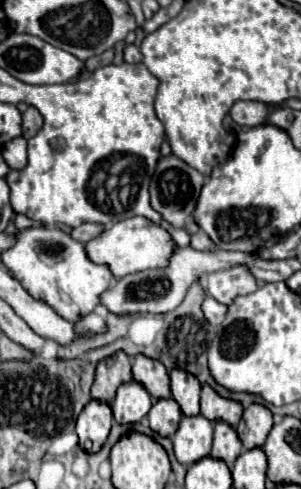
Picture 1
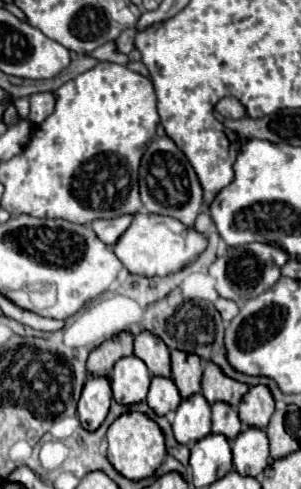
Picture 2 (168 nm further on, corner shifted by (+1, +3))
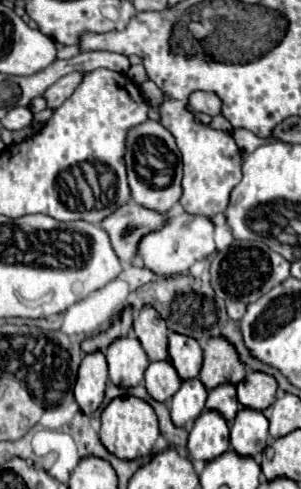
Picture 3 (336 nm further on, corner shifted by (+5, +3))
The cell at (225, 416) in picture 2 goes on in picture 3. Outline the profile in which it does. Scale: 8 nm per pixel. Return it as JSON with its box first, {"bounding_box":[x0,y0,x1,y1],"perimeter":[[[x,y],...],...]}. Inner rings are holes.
{"bounding_box":[205,384,241,424],"perimeter":[[[221,384],[219,388],[213,388],[209,392],[209,398],[207,398],[207,406],[205,410],[215,410],[219,412],[227,424],[231,424],[237,416],[237,412],[241,410],[241,404],[237,400],[237,394],[235,394],[235,386],[231,384]]]}

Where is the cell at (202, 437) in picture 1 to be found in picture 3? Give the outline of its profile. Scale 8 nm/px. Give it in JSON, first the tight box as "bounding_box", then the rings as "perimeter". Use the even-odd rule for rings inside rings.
{"bounding_box":[171,378,207,428],"perimeter":[[[199,378],[183,382],[179,392],[171,400],[173,424],[179,428],[187,428],[201,416],[201,412],[205,410],[205,402],[207,402],[207,390],[203,388]]]}

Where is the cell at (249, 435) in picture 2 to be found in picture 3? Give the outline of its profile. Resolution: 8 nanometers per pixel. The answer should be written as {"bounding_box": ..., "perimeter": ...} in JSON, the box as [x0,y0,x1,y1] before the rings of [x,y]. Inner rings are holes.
{"bounding_box":[231,408,269,458],"perimeter":[[[243,408],[237,412],[237,418],[231,426],[231,450],[243,458],[255,458],[267,446],[269,422],[263,412],[251,412]]]}

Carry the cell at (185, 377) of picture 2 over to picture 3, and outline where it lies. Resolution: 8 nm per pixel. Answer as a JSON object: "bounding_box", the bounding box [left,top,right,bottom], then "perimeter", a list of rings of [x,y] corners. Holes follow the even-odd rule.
{"bounding_box":[169,334,203,382],"perimeter":[[[169,334],[169,360],[175,366],[181,382],[185,382],[197,378],[203,362],[203,352],[197,340],[191,340],[189,336]]]}

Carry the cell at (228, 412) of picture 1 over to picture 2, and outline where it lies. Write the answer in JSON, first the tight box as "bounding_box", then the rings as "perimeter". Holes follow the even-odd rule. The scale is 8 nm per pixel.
{"bounding_box":[203,360,247,406],"perimeter":[[[211,360],[205,362],[205,372],[203,372],[203,396],[207,398],[209,404],[215,402],[227,402],[231,406],[237,406],[247,392],[247,384],[237,382],[229,376],[223,374],[223,370],[217,364],[211,364]]]}

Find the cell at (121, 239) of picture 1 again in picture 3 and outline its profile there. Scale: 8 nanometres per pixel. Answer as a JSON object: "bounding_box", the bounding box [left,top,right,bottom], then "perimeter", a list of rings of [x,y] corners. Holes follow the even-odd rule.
{"bounding_box":[137,214,215,278],"perimeter":[[[179,214],[179,216],[169,216],[159,230],[153,230],[139,240],[137,258],[143,264],[143,268],[155,272],[157,276],[167,278],[167,276],[177,276],[177,274],[189,272],[193,262],[207,258],[213,250],[215,250],[215,242],[213,242],[211,220],[205,216]]]}

